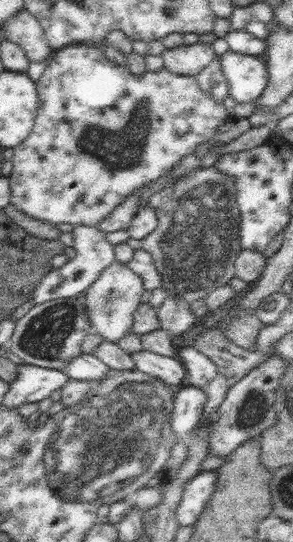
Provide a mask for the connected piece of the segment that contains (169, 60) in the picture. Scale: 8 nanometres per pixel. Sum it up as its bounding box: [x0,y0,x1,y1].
[162,43,215,77]

